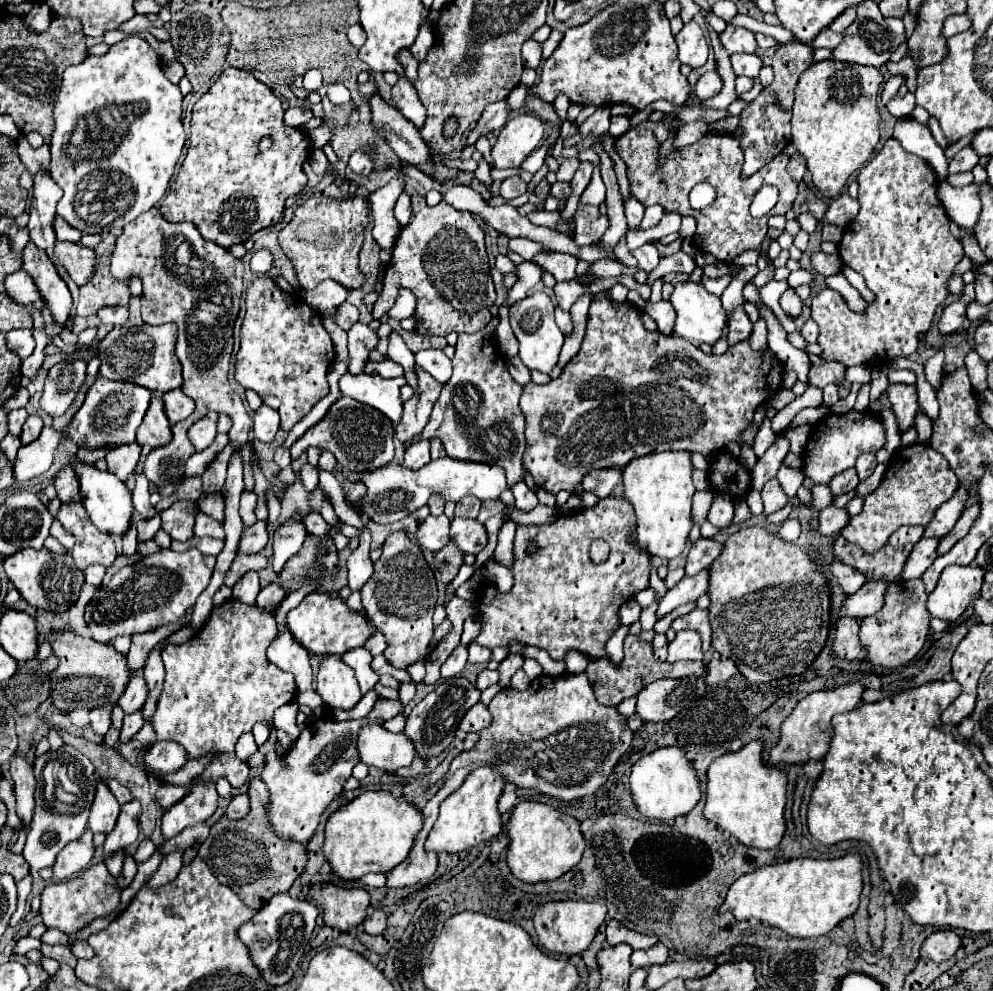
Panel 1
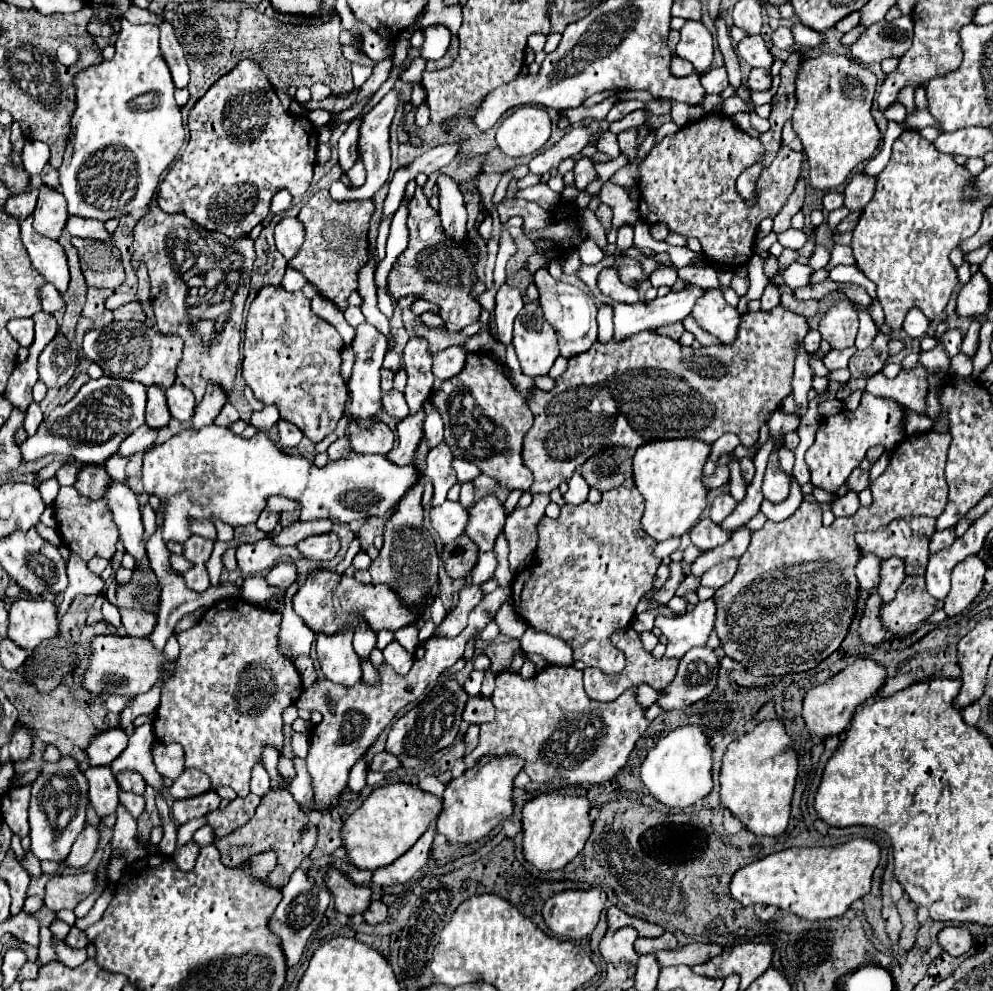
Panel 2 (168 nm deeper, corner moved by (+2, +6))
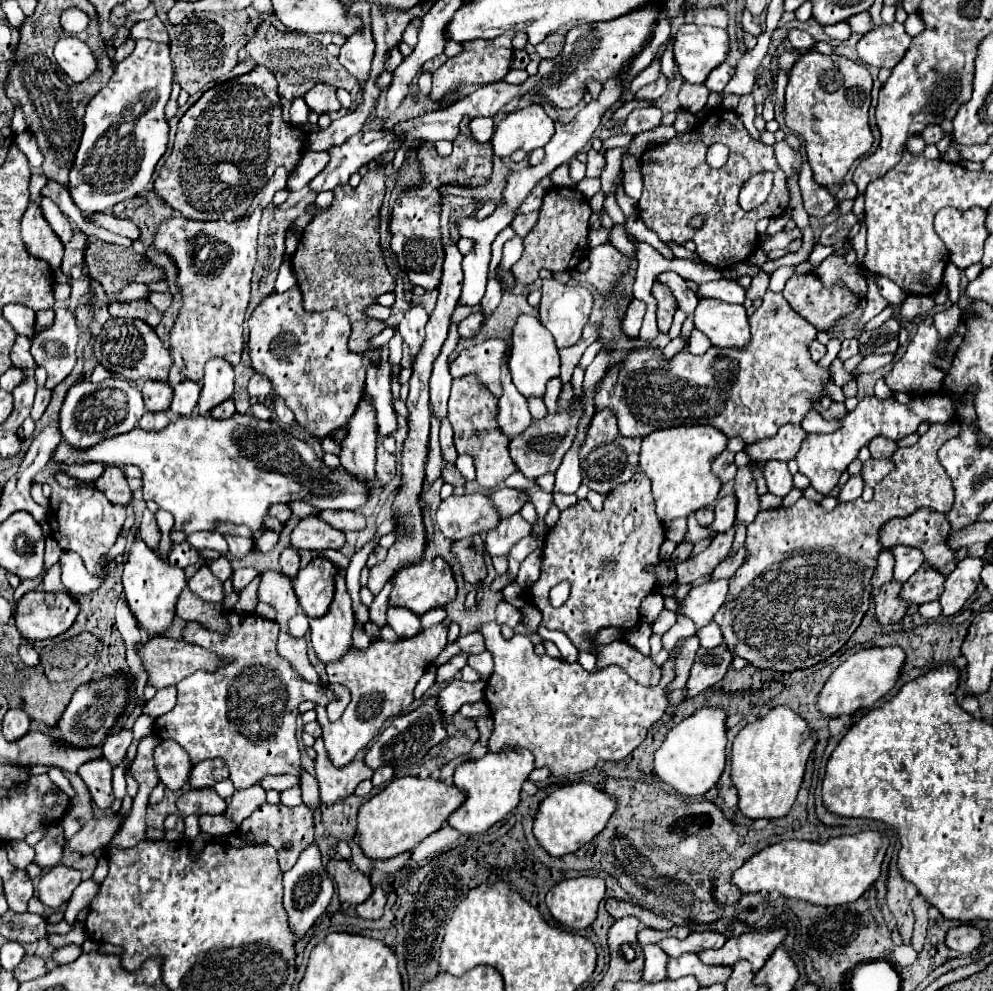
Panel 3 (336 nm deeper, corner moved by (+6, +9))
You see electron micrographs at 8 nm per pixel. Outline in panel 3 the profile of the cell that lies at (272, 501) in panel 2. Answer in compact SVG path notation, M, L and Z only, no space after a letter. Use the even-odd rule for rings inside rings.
M292 501L292 503L288 503L288 507L292 511L292 517L298 517L298 519L304 519L308 515L318 513L318 509L312 509L310 505L304 505L302 501Z

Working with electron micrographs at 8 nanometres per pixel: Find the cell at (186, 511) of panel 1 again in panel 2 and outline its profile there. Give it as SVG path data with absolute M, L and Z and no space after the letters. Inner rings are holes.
M192 520L192 530L194 530L198 536L216 540L216 526L212 524L212 520Z

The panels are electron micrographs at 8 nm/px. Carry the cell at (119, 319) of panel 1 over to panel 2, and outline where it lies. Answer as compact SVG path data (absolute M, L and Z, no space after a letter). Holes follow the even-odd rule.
M130 302L130 304L118 306L114 310L114 320L138 320L138 322L144 322L146 314L144 314L144 310L142 310L142 306L138 302Z

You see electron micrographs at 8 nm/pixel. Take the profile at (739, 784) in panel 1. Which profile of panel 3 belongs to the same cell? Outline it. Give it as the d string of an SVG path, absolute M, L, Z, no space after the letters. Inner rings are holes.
M774 707L764 717L748 723L736 735L734 745L732 745L732 757L730 757L730 769L732 769L730 779L738 791L740 813L748 819L770 819L770 821L782 819L790 811L790 807L796 799L796 793L798 793L802 777L804 777L806 759L810 757L814 743L816 743L816 735L808 729L806 721L788 707Z

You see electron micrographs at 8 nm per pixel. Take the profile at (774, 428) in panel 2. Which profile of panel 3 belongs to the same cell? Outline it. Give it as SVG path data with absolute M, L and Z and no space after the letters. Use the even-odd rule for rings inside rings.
M766 461L764 463L764 479L768 485L768 491L772 495L784 497L792 489L792 473L786 467L786 461Z

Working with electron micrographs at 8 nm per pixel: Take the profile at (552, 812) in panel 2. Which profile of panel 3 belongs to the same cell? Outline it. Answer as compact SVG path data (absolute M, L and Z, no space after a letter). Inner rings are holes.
M576 783L576 785L566 785L556 791L552 791L540 805L538 813L534 817L534 837L538 845L552 857L562 857L568 853L578 851L582 845L592 841L596 837L608 817L614 813L616 805L612 797L608 797L604 791L596 789L590 783Z

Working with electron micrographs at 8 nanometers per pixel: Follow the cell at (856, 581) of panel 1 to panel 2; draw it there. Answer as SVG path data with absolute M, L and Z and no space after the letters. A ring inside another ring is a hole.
M872 554L862 556L862 560L856 566L856 576L862 590L870 592L872 588L876 588L876 584L880 584L880 564L882 560L878 556Z

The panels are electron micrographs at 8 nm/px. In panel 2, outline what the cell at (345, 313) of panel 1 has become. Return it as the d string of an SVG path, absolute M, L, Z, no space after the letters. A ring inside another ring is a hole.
M350 306L346 312L344 312L344 316L346 316L346 320L348 320L348 324L350 326L360 326L366 318L364 318L364 314L362 314L362 310L360 308L356 308L356 306Z

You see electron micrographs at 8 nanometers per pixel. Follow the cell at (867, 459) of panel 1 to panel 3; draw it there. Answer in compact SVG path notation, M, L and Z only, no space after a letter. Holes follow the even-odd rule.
M876 437L868 447L870 447L870 457L874 457L874 459L886 459L898 449L894 441L888 441L882 437Z

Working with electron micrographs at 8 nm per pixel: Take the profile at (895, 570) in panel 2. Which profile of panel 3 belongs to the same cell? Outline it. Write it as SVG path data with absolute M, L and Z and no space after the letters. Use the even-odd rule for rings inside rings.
M894 547L892 549L894 553L894 581L898 583L906 583L910 579L910 575L914 575L920 565L924 563L924 557L918 549L912 549L912 547Z

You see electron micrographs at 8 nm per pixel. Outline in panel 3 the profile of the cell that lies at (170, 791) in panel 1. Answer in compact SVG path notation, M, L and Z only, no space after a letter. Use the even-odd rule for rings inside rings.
M206 759L196 763L190 769L190 777L186 783L186 789L204 789L214 787L214 783L228 777L228 767L222 765L220 759Z

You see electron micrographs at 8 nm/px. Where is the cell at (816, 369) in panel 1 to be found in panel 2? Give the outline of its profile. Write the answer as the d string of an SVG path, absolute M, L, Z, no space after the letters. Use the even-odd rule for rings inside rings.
M846 348L846 350L830 350L830 354L824 358L824 366L828 370L838 370L838 368L848 368L850 356L856 352L856 348Z

